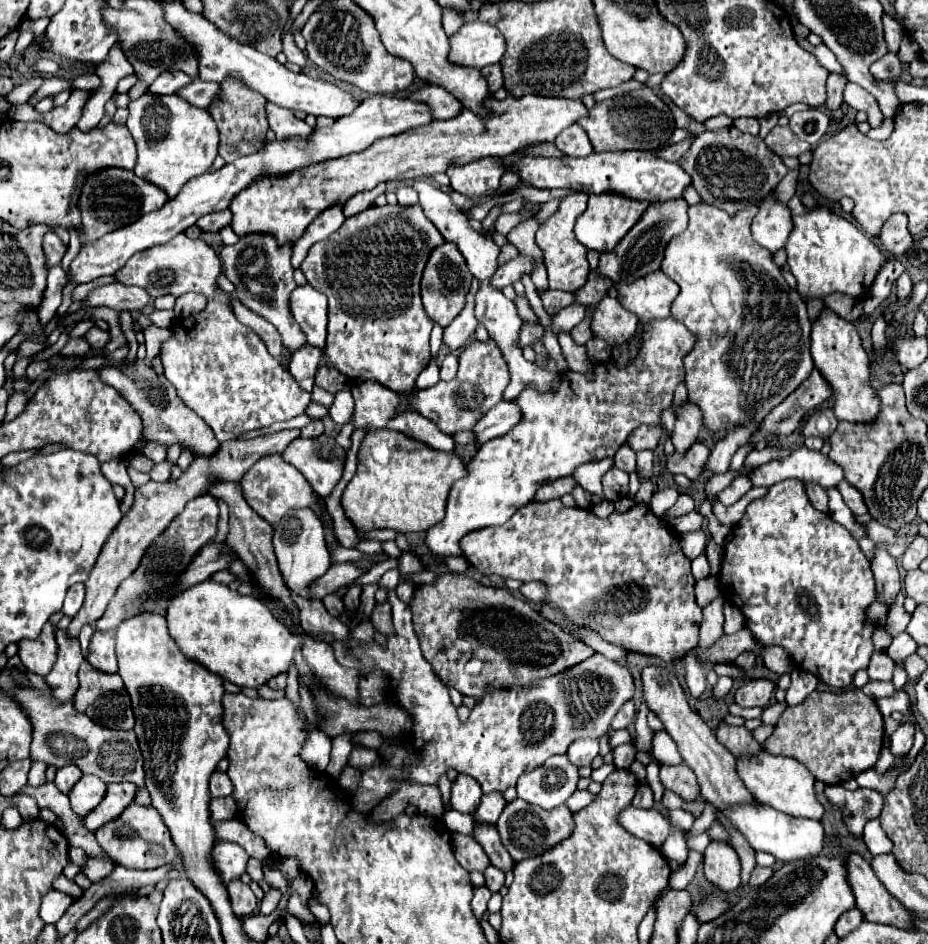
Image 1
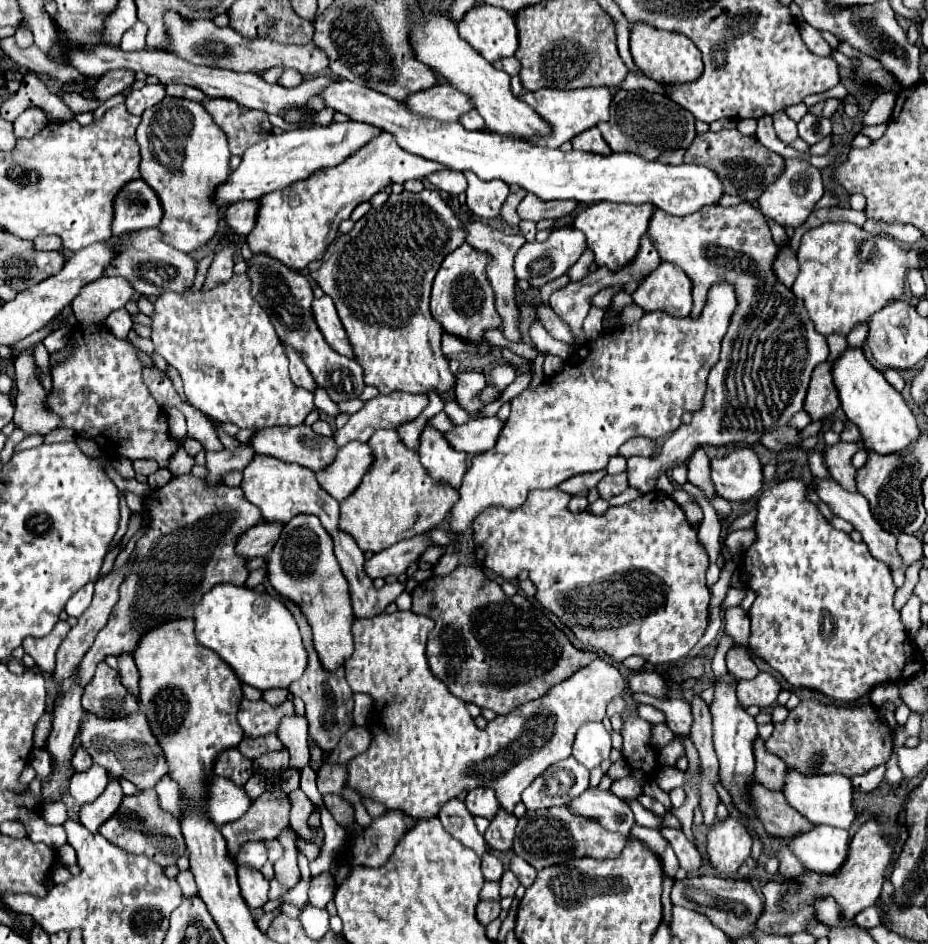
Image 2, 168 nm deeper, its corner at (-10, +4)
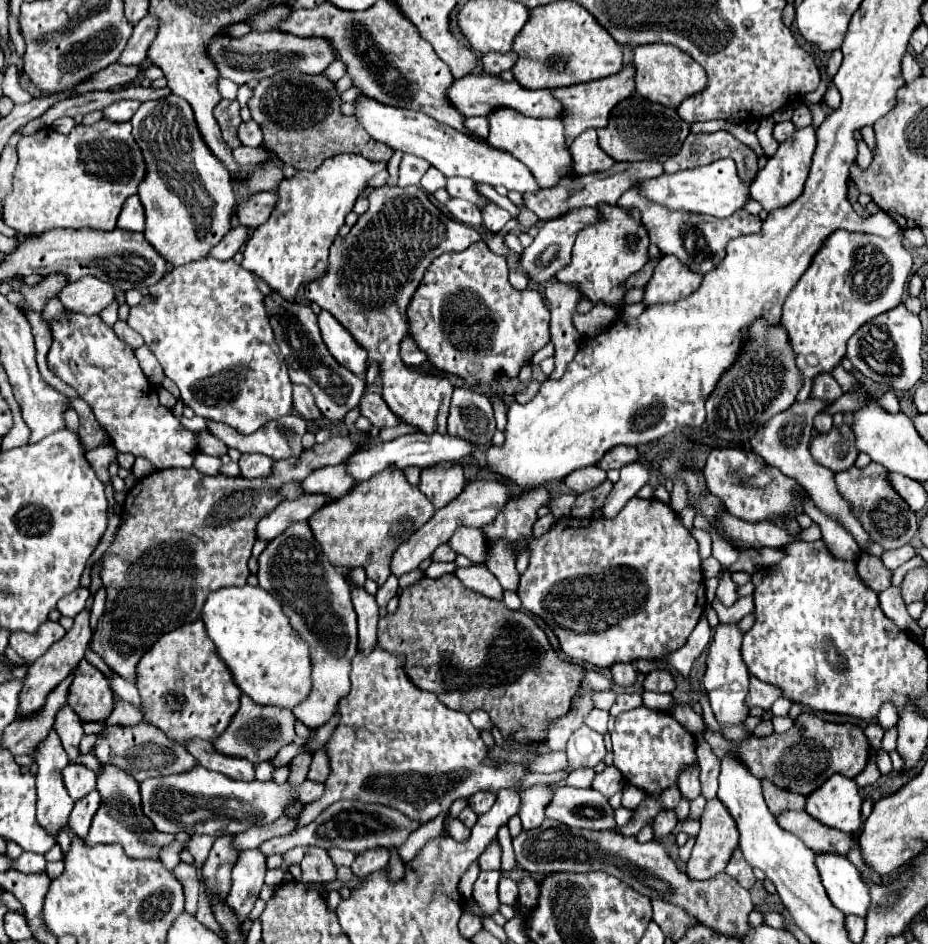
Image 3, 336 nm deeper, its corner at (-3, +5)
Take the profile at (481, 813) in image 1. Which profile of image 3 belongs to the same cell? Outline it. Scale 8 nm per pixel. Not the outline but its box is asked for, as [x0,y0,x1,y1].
[479,843,501,871]

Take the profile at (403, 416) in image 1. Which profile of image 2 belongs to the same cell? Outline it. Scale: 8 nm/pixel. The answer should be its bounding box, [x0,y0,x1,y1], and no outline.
[420,424,466,486]

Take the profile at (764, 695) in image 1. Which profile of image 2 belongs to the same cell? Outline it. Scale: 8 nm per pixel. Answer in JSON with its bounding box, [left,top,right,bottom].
[736,672,780,708]

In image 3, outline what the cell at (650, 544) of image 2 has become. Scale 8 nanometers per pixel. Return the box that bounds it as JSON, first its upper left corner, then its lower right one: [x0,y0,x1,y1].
[481,489,707,669]

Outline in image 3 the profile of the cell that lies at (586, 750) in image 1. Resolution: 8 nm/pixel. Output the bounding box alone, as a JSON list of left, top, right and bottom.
[567,725,605,769]

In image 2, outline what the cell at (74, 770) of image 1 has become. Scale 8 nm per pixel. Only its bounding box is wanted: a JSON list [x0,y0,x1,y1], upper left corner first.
[72,748,92,772]

